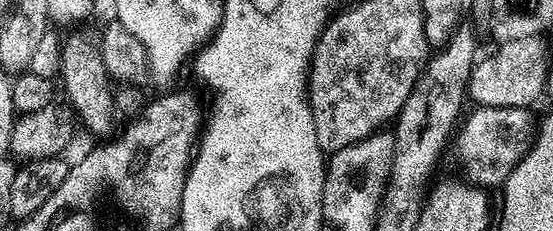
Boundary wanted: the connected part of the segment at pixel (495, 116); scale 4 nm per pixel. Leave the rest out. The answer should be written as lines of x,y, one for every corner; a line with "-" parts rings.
476,106
471,110
466,112
454,136
453,151
455,147
468,182
485,189
502,188
515,166
525,157
525,153
529,153
537,134
537,115
535,119
531,107

